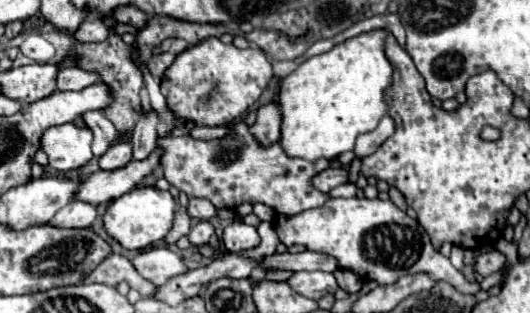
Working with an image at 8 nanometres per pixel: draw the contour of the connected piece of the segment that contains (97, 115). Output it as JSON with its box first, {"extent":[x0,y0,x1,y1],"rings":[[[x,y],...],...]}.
{"extent":[84,111,116,157],"rings":[[[86,111],[84,121],[92,129],[92,153],[94,156],[100,157],[110,147],[114,135],[116,135],[116,129],[110,121],[106,121],[106,117],[102,117],[100,111]]]}

